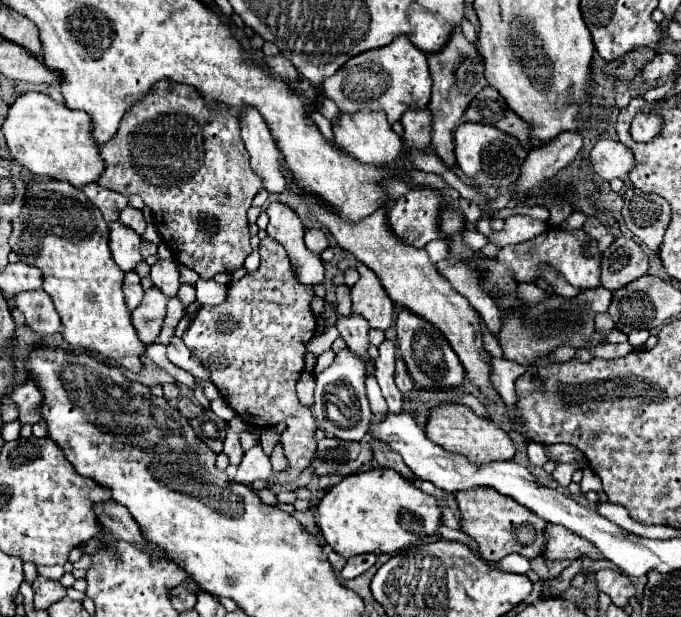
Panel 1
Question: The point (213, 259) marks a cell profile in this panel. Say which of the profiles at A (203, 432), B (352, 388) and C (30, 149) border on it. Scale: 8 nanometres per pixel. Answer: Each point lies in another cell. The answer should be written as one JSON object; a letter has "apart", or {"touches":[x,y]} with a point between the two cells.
{"A":"apart","B":"apart","C":{"touches":[103,163]}}

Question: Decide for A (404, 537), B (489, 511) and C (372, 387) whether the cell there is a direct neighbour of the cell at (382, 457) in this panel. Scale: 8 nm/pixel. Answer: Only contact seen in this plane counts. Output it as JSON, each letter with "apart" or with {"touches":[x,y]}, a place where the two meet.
{"A":{"touches":[398,473]},"B":"apart","C":"apart"}

